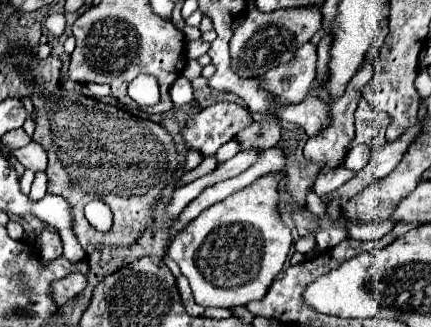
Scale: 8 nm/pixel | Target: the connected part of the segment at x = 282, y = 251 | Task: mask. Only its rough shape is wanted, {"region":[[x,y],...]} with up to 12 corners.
{"region":[[280,173],[204,209],[168,247],[194,301],[264,299],[292,237]]}

